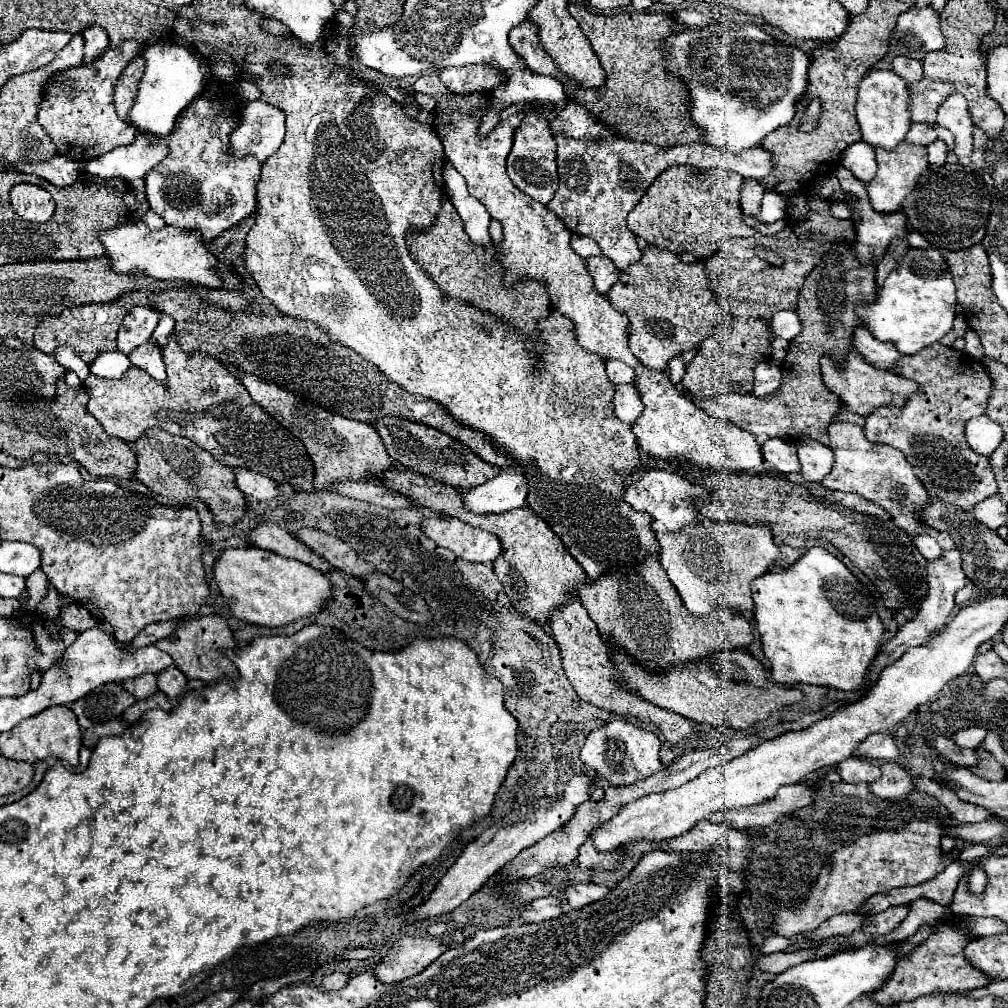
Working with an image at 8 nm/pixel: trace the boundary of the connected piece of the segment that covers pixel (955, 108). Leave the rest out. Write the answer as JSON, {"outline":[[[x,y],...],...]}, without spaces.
{"outline":[[[952,94],[940,108],[936,124],[948,128],[954,134],[954,148],[952,152],[958,158],[972,156],[972,118],[968,114],[968,104],[962,94]]]}

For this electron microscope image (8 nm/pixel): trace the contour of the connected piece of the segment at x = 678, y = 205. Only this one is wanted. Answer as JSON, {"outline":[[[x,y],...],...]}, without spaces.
{"outline":[[[688,164],[672,166],[652,182],[638,206],[628,214],[628,228],[650,246],[670,250],[672,254],[690,252],[698,260],[706,260],[728,238],[758,232],[744,222],[740,210],[740,190],[744,182],[742,176],[726,170],[696,170]]]}

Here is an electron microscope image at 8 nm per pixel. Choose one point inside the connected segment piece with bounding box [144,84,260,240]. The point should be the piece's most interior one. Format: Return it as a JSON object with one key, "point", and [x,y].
{"point":[198,186]}

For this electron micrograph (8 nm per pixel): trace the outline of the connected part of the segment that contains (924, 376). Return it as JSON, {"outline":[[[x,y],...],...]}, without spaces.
{"outline":[[[936,342],[914,356],[902,358],[894,372],[904,378],[912,378],[922,386],[922,390],[912,394],[902,408],[880,406],[866,416],[866,438],[900,450],[914,466],[916,476],[932,498],[952,502],[962,510],[972,510],[976,502],[998,494],[990,458],[982,458],[982,454],[972,452],[964,436],[966,422],[972,416],[986,414],[990,378],[982,362],[966,352],[958,352]]]}

